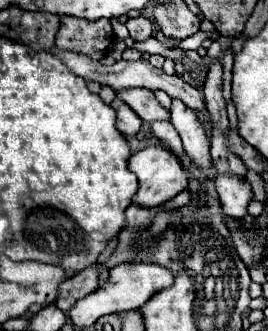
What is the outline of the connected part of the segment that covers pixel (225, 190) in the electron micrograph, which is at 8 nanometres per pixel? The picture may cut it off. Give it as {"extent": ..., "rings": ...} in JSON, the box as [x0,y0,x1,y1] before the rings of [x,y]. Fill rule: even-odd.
{"extent":[216,177,252,217],"rings":[[[218,177],[216,179],[216,191],[222,203],[222,211],[228,217],[244,217],[246,205],[252,197],[252,187],[240,177]]]}

